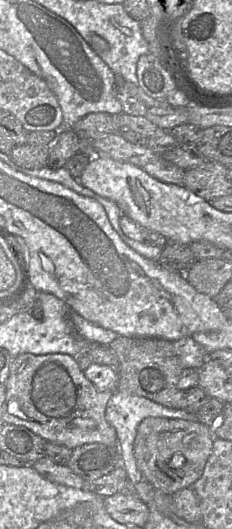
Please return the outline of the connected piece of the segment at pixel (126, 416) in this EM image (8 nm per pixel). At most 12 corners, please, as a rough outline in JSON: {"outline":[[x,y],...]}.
{"outline":[[115,390],[105,418],[115,429],[121,465],[134,485],[143,480],[134,457],[138,425],[146,418],[197,421],[172,409]]}

